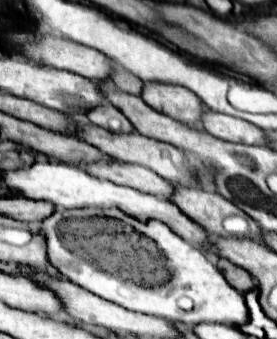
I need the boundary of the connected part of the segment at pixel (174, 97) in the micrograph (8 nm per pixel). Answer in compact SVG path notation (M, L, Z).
M146 84L142 100L154 110L188 126L202 122L202 114L206 112L206 106L202 106L202 100L194 92L174 84Z

